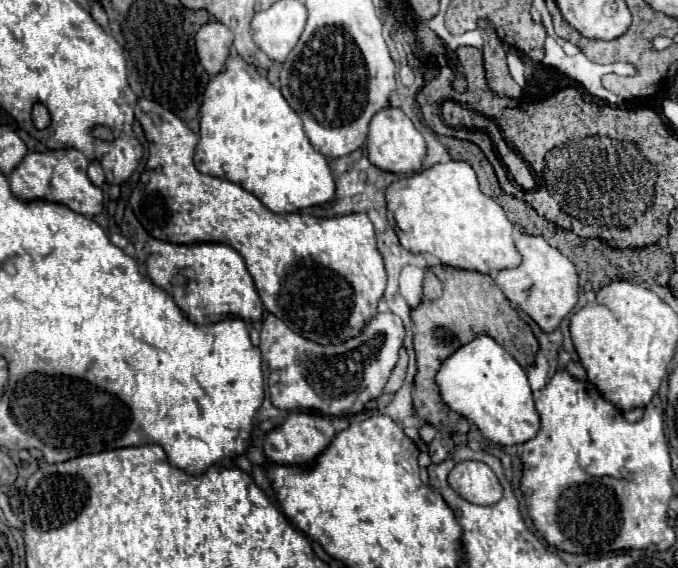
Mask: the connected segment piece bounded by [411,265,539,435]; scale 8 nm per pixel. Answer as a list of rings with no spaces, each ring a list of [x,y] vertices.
[[[447,265],[427,267],[423,279],[423,301],[411,309],[411,319],[415,325],[413,333],[413,347],[417,355],[417,375],[413,379],[413,409],[415,415],[431,423],[437,431],[447,435],[463,435],[469,431],[469,421],[441,401],[439,389],[435,385],[435,373],[441,363],[457,351],[461,345],[469,343],[475,333],[489,333],[499,345],[503,345],[521,367],[533,365],[535,353],[539,351],[539,343],[531,331],[531,327],[521,319],[521,333],[519,333],[519,315],[511,307],[509,299],[497,287],[491,275],[455,269]]]

